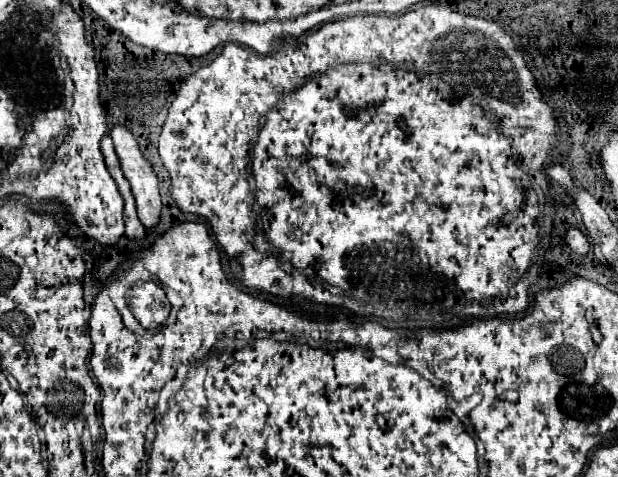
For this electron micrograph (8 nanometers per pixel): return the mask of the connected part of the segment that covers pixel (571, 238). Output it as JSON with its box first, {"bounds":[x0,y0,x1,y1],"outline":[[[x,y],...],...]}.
{"bounds":[566,227,590,255],"outline":[[[570,227],[570,229],[566,231],[566,243],[568,243],[570,249],[572,249],[574,253],[578,253],[578,255],[586,255],[586,253],[590,251],[590,243],[588,243],[586,235],[584,235],[580,229],[576,229],[576,227]]]}

